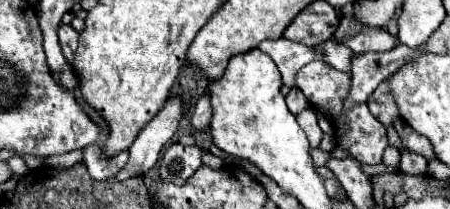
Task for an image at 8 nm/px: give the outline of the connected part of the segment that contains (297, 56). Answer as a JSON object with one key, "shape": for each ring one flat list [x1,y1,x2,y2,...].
{"shape":[[279,37,275,41,261,41,259,49,275,61,283,84,289,88,295,86,295,77,302,67,313,60,323,59,323,55,315,53,311,47,297,45,295,41,289,41,285,37]]}

